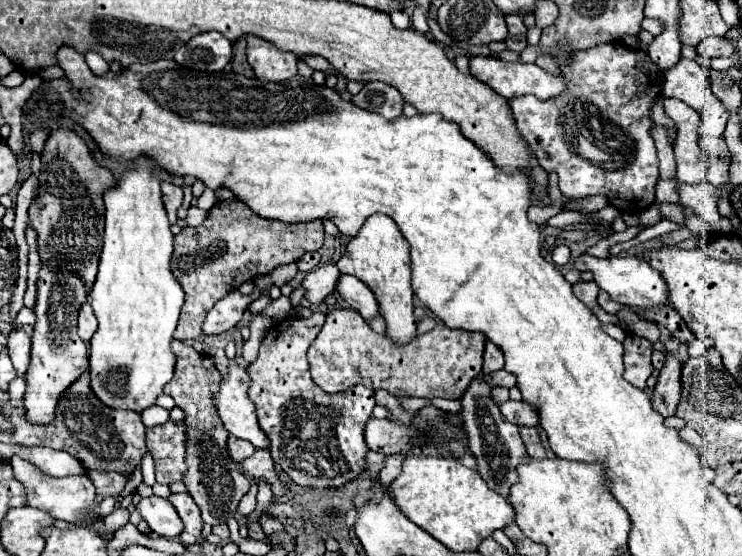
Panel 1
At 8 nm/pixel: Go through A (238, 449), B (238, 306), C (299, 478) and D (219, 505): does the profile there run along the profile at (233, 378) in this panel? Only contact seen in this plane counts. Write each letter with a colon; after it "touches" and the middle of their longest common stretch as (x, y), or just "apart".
A: touches (244, 439)
B: apart
C: touches (255, 410)
D: touches (216, 408)

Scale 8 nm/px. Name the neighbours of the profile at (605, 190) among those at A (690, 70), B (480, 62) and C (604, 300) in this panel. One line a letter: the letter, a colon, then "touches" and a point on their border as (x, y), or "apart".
A: touches (662, 84)
B: touches (546, 99)
C: apart

